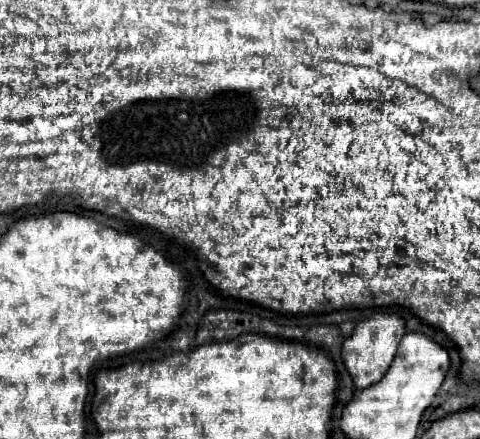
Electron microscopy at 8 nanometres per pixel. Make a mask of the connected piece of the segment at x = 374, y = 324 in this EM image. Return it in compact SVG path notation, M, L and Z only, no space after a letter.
M377 312L371 318L357 322L355 332L349 338L345 338L345 342L343 342L343 360L359 390L377 384L385 376L385 372L389 370L389 366L397 354L403 334L405 334L405 318L395 312L391 312L391 314Z

